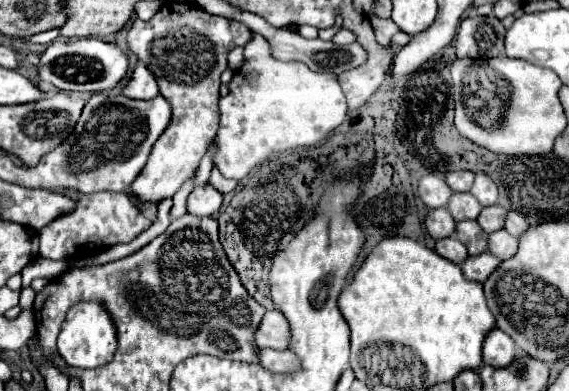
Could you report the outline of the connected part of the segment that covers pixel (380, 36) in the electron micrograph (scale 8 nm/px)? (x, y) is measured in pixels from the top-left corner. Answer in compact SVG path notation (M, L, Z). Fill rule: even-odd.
M371 18L371 26L375 30L375 40L377 44L381 44L383 48L389 48L391 36L395 34L395 24L391 20L379 20L379 18Z

